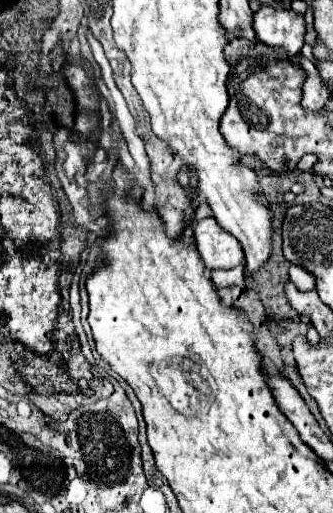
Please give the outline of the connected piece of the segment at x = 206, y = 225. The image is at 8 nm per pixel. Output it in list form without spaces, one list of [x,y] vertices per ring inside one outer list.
[[[203,218],[193,226],[197,250],[209,270],[235,268],[243,262],[243,248],[235,236],[219,228],[215,218]]]

